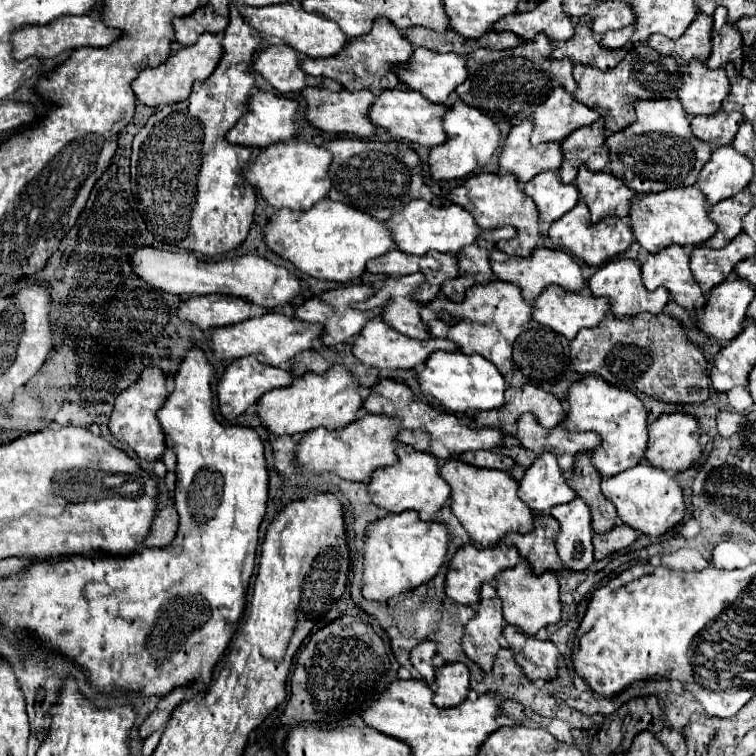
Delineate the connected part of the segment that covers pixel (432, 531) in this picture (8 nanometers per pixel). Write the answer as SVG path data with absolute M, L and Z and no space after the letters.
M413 511L389 513L365 529L361 595L369 601L387 601L431 579L445 561L449 533L443 523L425 523Z

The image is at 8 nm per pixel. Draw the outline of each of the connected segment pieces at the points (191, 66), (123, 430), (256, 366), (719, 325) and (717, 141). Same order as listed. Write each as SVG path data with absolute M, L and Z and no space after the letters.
M211 33L201 35L195 45L183 47L173 57L169 57L165 63L161 63L159 67L143 69L139 73L139 77L131 83L133 93L147 107L181 103L181 101L185 101L191 95L191 87L193 87L195 81L207 79L215 71L221 55L223 55L223 51L221 51L221 43L219 43L219 35L211 35Z
M147 367L141 373L141 379L133 387L125 389L115 399L115 407L113 407L111 421L109 421L109 429L111 429L113 437L117 441L123 441L125 445L129 445L129 449L139 459L145 459L145 461L151 461L151 463L163 459L163 453L165 453L165 435L163 435L159 421L155 417L155 413L161 409L165 399L167 399L165 375L157 367Z
M253 355L251 357L241 357L235 359L225 373L221 375L219 383L217 383L217 399L219 399L219 411L225 419L235 419L241 413L245 413L249 407L253 407L257 403L257 399L261 395L265 395L267 391L279 389L279 387L287 387L293 383L293 375L285 369L279 367L271 367L271 365L261 365Z
M729 277L719 287L711 289L703 307L705 313L695 317L695 327L723 345L729 343L743 329L745 313L753 293L755 287L747 285L747 281Z
M717 111L715 115L693 117L691 131L697 139L703 139L713 147L723 147L723 145L731 145L741 121L743 121L743 115L739 111L733 111L733 113Z

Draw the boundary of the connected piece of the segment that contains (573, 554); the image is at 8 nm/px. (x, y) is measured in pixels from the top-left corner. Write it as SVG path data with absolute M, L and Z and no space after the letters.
M575 497L571 503L553 507L551 515L559 521L555 547L561 563L571 571L585 571L593 563L593 531L587 505Z

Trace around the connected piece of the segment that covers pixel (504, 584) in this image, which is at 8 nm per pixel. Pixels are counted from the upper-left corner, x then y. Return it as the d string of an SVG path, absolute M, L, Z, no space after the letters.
M521 559L515 567L501 571L495 577L495 589L503 603L503 619L523 631L525 635L535 635L541 627L553 625L561 619L561 601L559 601L559 583L551 571L533 575L529 563Z

